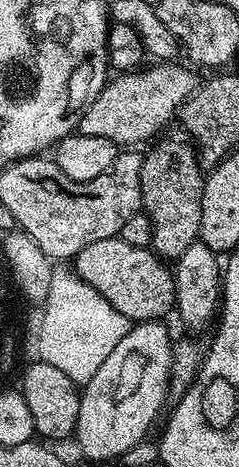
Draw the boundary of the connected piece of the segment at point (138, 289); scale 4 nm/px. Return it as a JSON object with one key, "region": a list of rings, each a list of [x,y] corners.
{"region":[[[121,236],[100,239],[100,243],[88,243],[84,251],[80,251],[72,259],[73,272],[88,283],[120,315],[124,315],[132,323],[139,321],[157,321],[165,318],[165,313],[175,308],[174,275],[167,262],[149,248],[133,246]]]}

